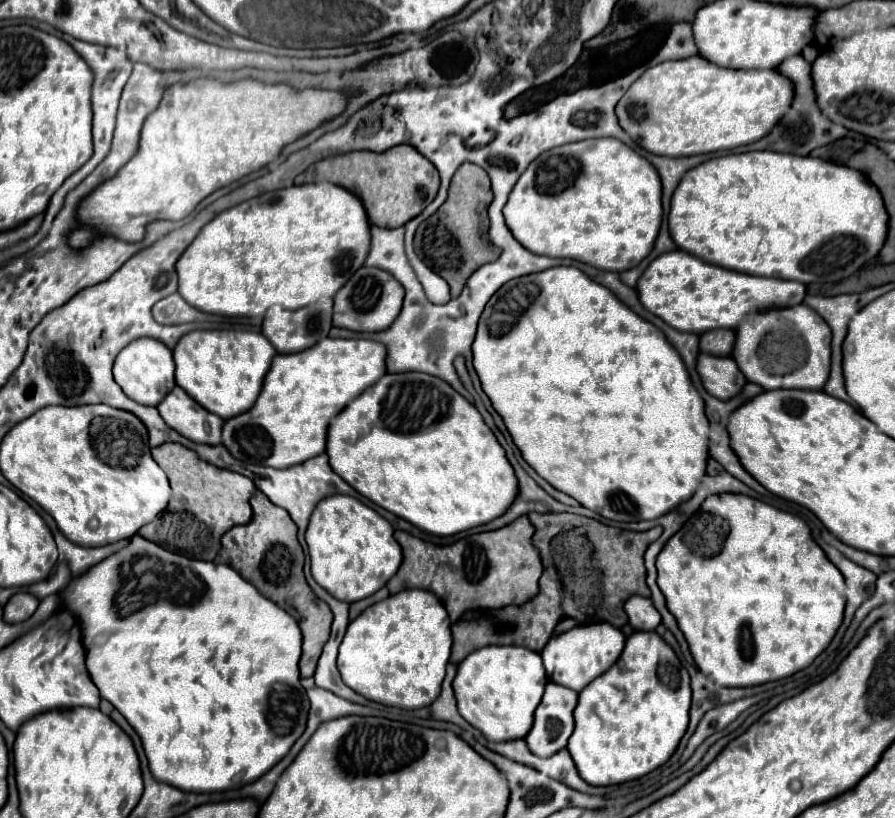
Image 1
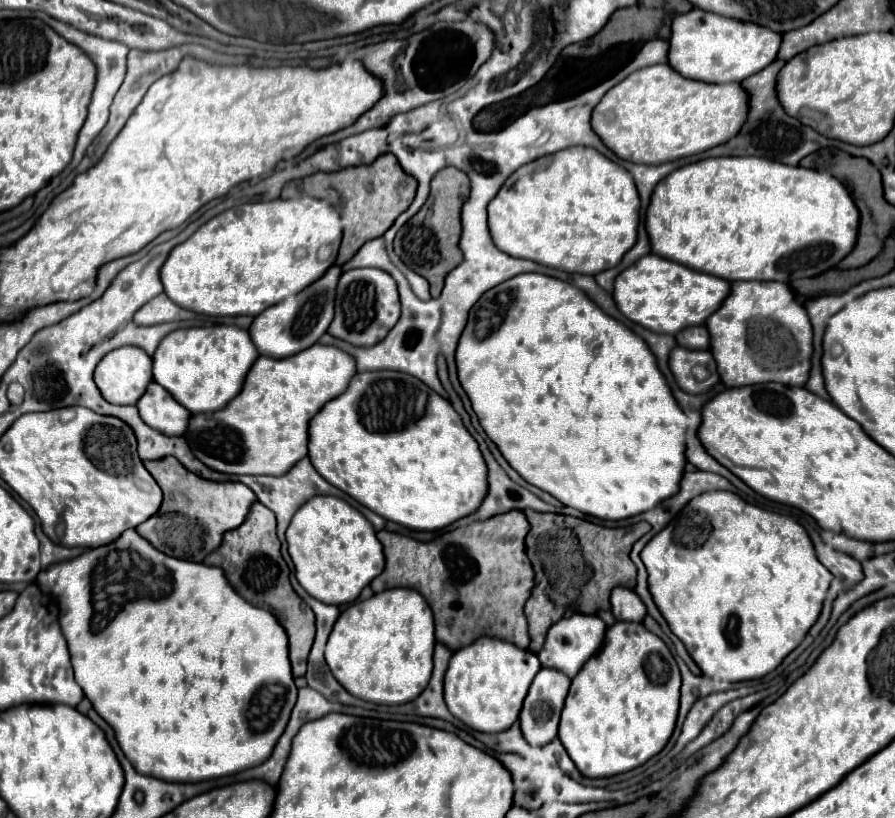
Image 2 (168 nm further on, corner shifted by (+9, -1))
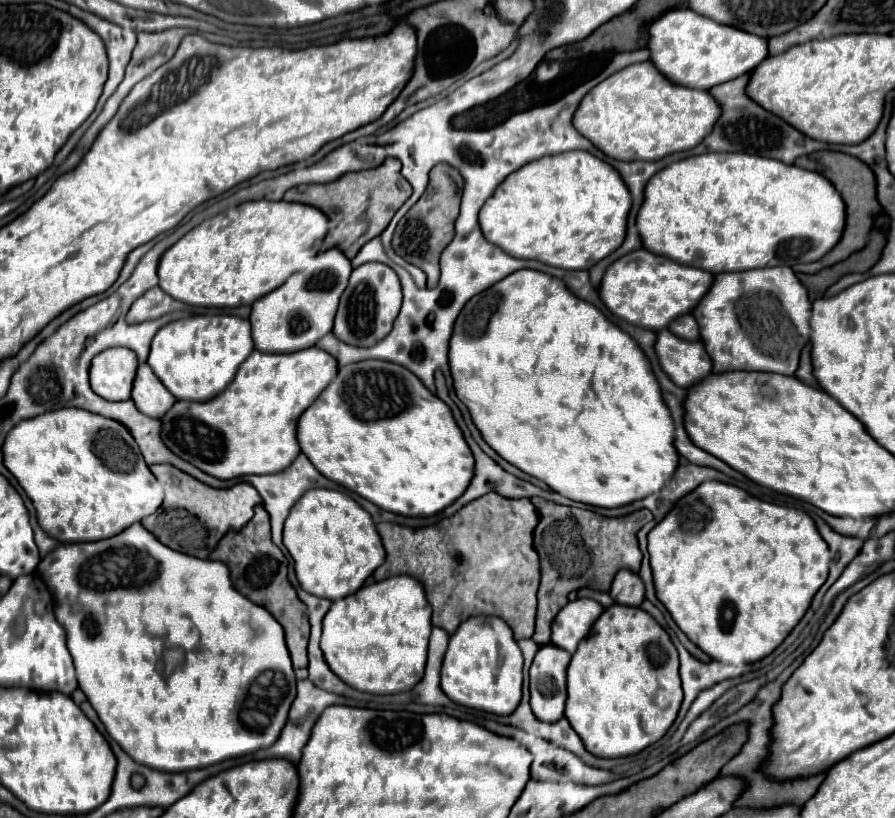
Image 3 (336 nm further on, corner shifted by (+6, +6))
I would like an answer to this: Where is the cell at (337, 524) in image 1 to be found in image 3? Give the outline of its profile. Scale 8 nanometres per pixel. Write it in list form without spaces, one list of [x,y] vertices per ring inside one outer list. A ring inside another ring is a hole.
[[[310,489],[298,499],[284,523],[284,547],[294,559],[300,587],[330,601],[358,591],[386,555],[370,513],[334,489]]]

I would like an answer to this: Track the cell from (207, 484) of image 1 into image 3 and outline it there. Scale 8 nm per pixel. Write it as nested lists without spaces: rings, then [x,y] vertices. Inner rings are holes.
[[[154,465],[150,471],[164,485],[164,503],[154,515],[142,519],[142,525],[166,547],[198,559],[206,559],[218,545],[218,531],[230,531],[224,529],[228,519],[230,523],[244,527],[252,519],[254,507],[262,503],[258,491],[248,483],[238,483],[230,489],[212,489],[170,465]]]

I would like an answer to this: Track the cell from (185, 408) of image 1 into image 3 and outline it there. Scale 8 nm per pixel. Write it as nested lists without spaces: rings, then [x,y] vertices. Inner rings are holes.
[[[140,363],[134,377],[132,401],[144,415],[160,419],[174,405],[176,399],[174,395],[170,395],[170,391],[166,391],[162,381],[148,367],[148,363]]]

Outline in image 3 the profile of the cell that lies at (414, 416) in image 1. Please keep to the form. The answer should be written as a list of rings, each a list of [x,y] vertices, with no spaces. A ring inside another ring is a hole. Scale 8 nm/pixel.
[[[358,361],[358,363],[350,363],[346,367],[338,369],[338,375],[330,381],[330,385],[318,395],[318,399],[300,415],[298,419],[298,429],[296,429],[296,439],[298,445],[302,449],[302,453],[310,459],[310,463],[314,463],[314,467],[330,481],[346,487],[348,491],[358,493],[360,497],[372,501],[374,505],[398,513],[398,515],[408,515],[408,517],[432,517],[436,513],[440,513],[444,507],[448,507],[448,503],[452,503],[452,499],[456,499],[458,495],[464,493],[464,489],[468,487],[472,473],[474,473],[474,457],[470,447],[466,445],[462,431],[458,429],[450,407],[440,401],[434,393],[430,393],[422,381],[412,375],[412,371],[408,371],[406,367],[400,367],[396,363],[388,363],[388,361]]]

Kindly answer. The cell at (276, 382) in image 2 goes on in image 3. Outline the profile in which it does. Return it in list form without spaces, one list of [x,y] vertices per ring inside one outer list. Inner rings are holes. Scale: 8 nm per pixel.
[[[316,347],[288,355],[252,351],[238,367],[234,381],[214,399],[204,403],[176,401],[160,419],[160,437],[172,453],[216,479],[282,471],[300,453],[296,441],[298,417],[336,373],[334,359]]]

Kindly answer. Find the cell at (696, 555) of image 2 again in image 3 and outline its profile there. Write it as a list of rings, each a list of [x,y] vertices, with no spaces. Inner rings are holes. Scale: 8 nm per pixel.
[[[706,481],[698,489],[694,489],[690,495],[678,499],[678,503],[668,511],[668,515],[648,533],[648,553],[650,553],[652,573],[654,573],[656,595],[662,601],[662,605],[670,611],[676,625],[690,637],[692,643],[696,643],[712,659],[718,659],[722,663],[734,663],[734,665],[758,661],[758,659],[766,657],[768,653],[772,653],[786,639],[786,635],[804,617],[806,609],[810,607],[814,593],[826,581],[828,565],[830,565],[830,553],[828,553],[826,541],[820,537],[820,533],[818,533],[818,529],[816,529],[816,525],[808,513],[804,513],[800,509],[760,501],[760,499],[748,495],[744,489],[734,487],[734,485],[726,485],[720,481]]]

